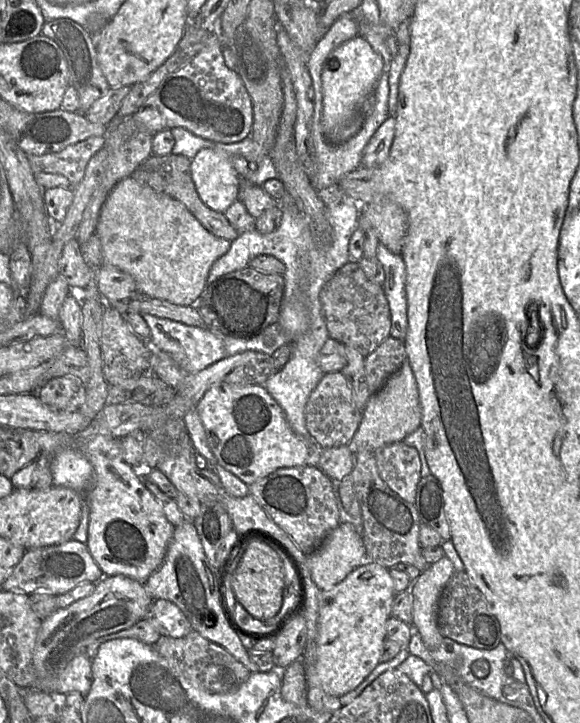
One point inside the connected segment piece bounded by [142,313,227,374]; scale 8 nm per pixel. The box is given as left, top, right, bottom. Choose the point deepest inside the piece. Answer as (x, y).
(194, 348)

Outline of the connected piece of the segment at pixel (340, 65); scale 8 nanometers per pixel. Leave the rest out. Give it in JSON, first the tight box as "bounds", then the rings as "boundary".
{"bounds":[322,35,385,145],"boundary":[[[363,35],[336,47],[326,58],[322,72],[322,133],[332,145],[341,145],[350,140],[360,130],[366,114],[366,100],[385,72],[385,63],[374,51]]]}

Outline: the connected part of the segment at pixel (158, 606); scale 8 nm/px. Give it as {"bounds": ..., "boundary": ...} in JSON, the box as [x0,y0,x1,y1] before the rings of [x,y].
{"bounds":[144,600,194,638],"boundary":[[[169,600],[153,601],[144,618],[160,632],[161,636],[181,638],[194,631],[182,611]]]}

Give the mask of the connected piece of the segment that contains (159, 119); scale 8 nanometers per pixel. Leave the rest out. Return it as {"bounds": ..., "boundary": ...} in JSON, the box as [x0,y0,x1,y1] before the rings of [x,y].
{"bounds":[131,31,254,144],"boundary":[[[217,31],[210,32],[209,44],[188,63],[169,74],[138,110],[131,115],[140,130],[155,134],[164,129],[183,127],[202,138],[226,144],[242,141],[251,135],[254,122],[251,97],[238,73],[229,69],[224,63],[221,35]]]}

